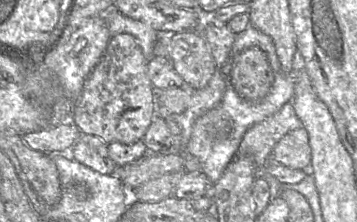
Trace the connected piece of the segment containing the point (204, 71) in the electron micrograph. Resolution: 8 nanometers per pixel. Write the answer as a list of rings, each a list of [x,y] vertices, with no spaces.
[[[199,30],[170,36],[170,61],[189,89],[201,89],[217,71],[210,48]]]

